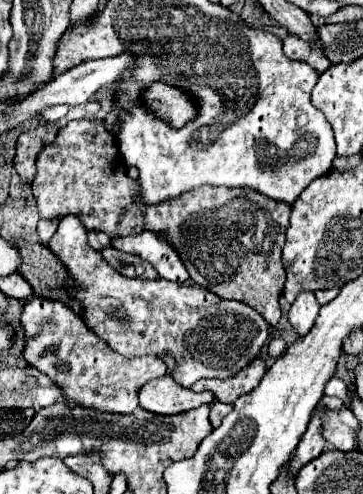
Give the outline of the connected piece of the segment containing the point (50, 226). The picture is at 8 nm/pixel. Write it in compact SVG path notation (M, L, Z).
M58 217L56 221L42 221L40 219L40 229L38 229L38 233L40 233L40 241L46 245L48 241L50 241L50 237L56 233L56 227L58 227L58 223L62 221L64 217Z

